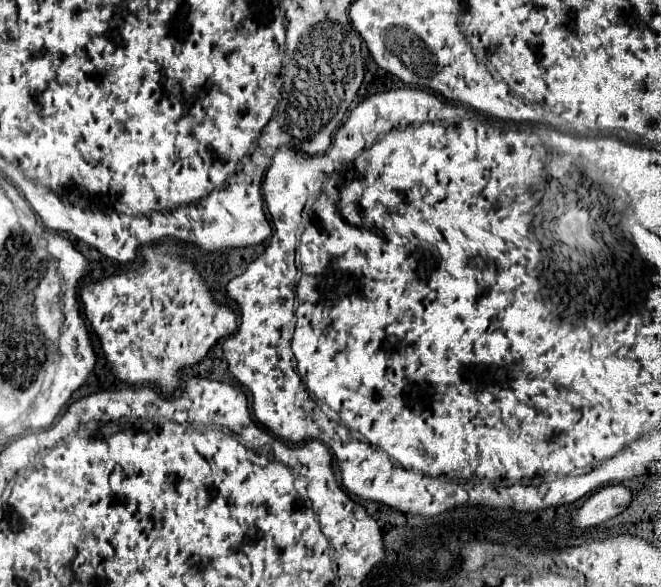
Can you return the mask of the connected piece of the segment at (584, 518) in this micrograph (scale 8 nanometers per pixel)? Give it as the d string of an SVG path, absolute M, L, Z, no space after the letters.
M605 486L593 496L585 500L581 508L577 508L571 516L573 528L591 528L599 526L601 522L621 514L627 504L631 502L631 492L623 486Z

